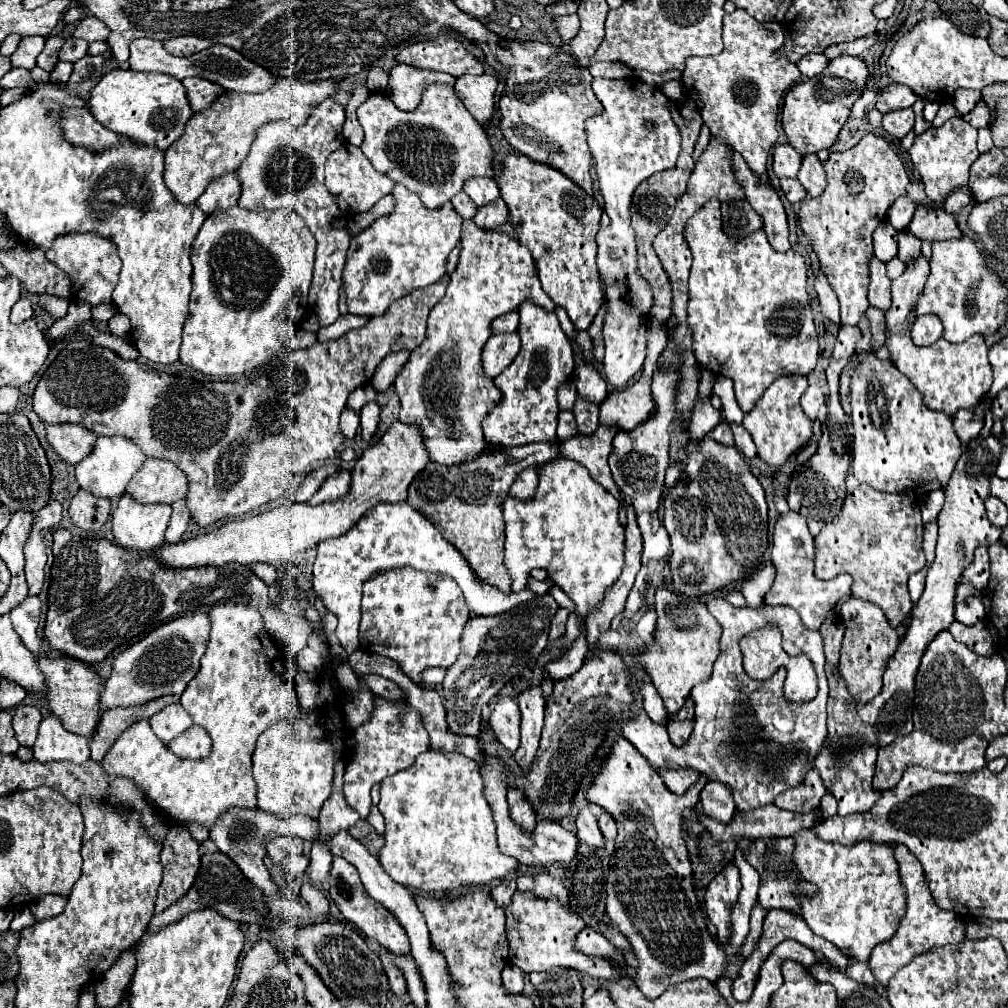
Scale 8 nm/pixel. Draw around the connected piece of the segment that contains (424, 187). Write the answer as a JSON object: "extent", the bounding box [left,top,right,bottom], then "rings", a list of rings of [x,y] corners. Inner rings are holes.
{"extent":[357,84,495,208],"rings":[[[429,84],[421,104],[411,112],[399,110],[383,92],[377,92],[357,108],[357,118],[365,132],[361,150],[375,170],[415,192],[427,208],[449,202],[473,176],[495,176],[489,140],[455,96],[453,86]]]}

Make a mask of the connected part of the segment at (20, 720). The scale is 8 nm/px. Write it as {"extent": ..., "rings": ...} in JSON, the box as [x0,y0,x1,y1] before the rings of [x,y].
{"extent":[13,706,43,746],"rings":[[[17,706],[13,714],[13,730],[15,738],[21,746],[33,746],[37,738],[39,722],[43,720],[41,712],[35,706]]]}

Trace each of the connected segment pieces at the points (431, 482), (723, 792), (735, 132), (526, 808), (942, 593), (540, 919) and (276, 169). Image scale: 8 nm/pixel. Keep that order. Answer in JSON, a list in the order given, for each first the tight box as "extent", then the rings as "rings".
[{"extent":[407,442,557,592],"rings":[[[531,442],[513,448],[491,446],[477,458],[453,466],[429,462],[427,468],[413,478],[407,502],[415,510],[425,514],[441,530],[445,540],[455,544],[455,548],[469,560],[471,568],[477,572],[479,578],[493,582],[501,592],[509,592],[511,578],[507,574],[507,568],[503,566],[505,520],[501,504],[507,498],[509,486],[521,470],[529,468],[531,464],[545,464],[547,460],[553,460],[557,456],[557,442]]]},{"extent":[701,782,735,824],"rings":[[[707,782],[705,788],[701,790],[701,804],[703,812],[723,824],[729,824],[735,814],[735,804],[733,796],[727,790],[725,784],[719,782]]]},{"extent":[683,10,801,182],"rings":[[[735,10],[723,18],[723,52],[707,58],[691,56],[683,70],[683,86],[695,100],[711,136],[733,146],[761,182],[767,178],[769,150],[779,138],[779,102],[801,76],[795,64],[773,56],[775,48],[783,46],[783,40],[781,24],[761,24],[747,12]]]},{"extent":[507,790,537,832],"rings":[[[509,790],[509,792],[507,792],[507,802],[509,802],[509,816],[511,816],[511,820],[513,820],[523,832],[531,832],[537,822],[535,822],[535,812],[533,812],[533,808],[527,804],[527,798],[523,796],[523,792]]]},{"extent":[819,434,1003,756],"rings":[[[993,434],[979,436],[965,446],[965,450],[963,450],[963,454],[955,466],[955,472],[953,472],[953,476],[945,488],[945,504],[943,504],[943,510],[941,510],[939,522],[937,522],[939,524],[939,540],[937,540],[939,556],[935,556],[935,562],[929,566],[925,592],[921,594],[919,602],[911,610],[909,626],[907,626],[907,622],[897,626],[897,636],[899,638],[903,638],[905,634],[907,636],[899,642],[895,656],[887,664],[881,694],[877,694],[865,706],[859,706],[851,700],[847,686],[837,672],[839,648],[841,648],[841,640],[843,640],[843,624],[841,622],[827,622],[827,624],[823,624],[823,628],[819,628],[823,642],[825,642],[825,656],[827,656],[825,672],[827,672],[827,680],[829,680],[829,722],[827,722],[829,734],[827,734],[827,742],[833,746],[839,746],[839,748],[835,748],[839,756],[849,752],[847,748],[843,748],[845,744],[853,744],[853,742],[873,744],[873,740],[875,740],[877,746],[889,746],[899,734],[907,736],[913,730],[911,708],[909,708],[907,700],[913,700],[915,672],[917,672],[919,660],[921,660],[927,644],[935,638],[935,632],[949,628],[949,632],[955,636],[955,640],[961,640],[973,652],[977,652],[981,656],[985,656],[985,654],[989,656],[995,652],[993,650],[993,644],[997,638],[995,626],[987,626],[987,620],[981,620],[973,626],[965,626],[961,622],[951,624],[955,620],[955,616],[951,616],[951,614],[953,614],[955,584],[957,584],[957,580],[961,580],[961,570],[971,562],[971,558],[973,558],[971,552],[975,552],[977,546],[991,546],[991,544],[1001,542],[1001,530],[991,526],[991,522],[987,520],[987,514],[985,514],[985,504],[983,504],[985,498],[989,496],[989,484],[991,484],[991,478],[995,476],[1001,448],[1003,448],[1003,442],[999,438],[995,438]]]},{"extent":[507,892,631,980],"rings":[[[517,892],[513,896],[507,914],[507,940],[509,940],[509,962],[519,966],[523,972],[543,972],[553,966],[575,968],[581,976],[591,976],[597,980],[619,980],[631,976],[631,968],[611,958],[591,958],[573,950],[573,940],[585,926],[582,918],[569,908],[557,904],[555,900],[539,900],[529,892]]]},{"extent":[237,100,351,326],"rings":[[[325,100],[319,108],[311,110],[309,120],[299,128],[287,126],[285,120],[273,120],[269,124],[263,124],[257,130],[247,158],[237,168],[237,176],[241,182],[241,198],[237,206],[249,212],[293,208],[303,218],[309,218],[305,220],[305,224],[317,238],[315,270],[309,288],[309,308],[317,314],[321,326],[329,326],[339,318],[337,302],[341,288],[341,272],[345,264],[345,252],[351,240],[347,222],[341,222],[343,214],[337,206],[337,200],[329,194],[323,182],[323,166],[327,156],[345,142],[341,134],[343,122],[343,108],[335,100]]]}]

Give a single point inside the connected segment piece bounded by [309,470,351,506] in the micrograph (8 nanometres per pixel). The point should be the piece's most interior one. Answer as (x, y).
(336, 486)

